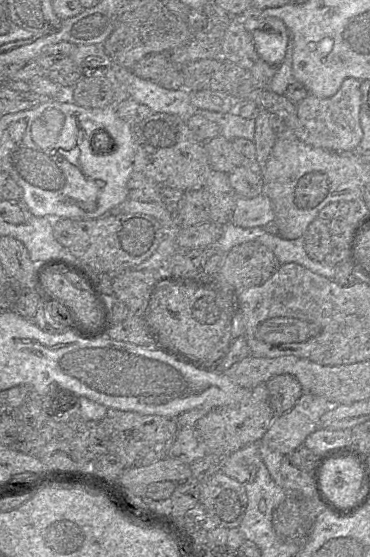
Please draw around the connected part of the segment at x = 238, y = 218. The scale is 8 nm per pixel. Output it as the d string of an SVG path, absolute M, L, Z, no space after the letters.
M264 193L253 198L237 198L231 223L243 228L251 228L263 227L273 220L272 202Z

